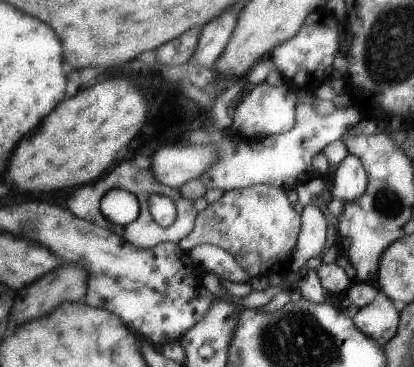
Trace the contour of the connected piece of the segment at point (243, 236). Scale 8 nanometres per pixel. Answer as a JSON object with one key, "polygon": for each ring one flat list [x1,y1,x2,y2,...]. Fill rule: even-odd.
{"polygon":[[257,183,223,192,215,202,209,203,203,210,196,213,193,232,179,243,181,248,190,252,197,244,207,243,229,253,251,278,255,276,269,277,273,273,285,276,290,272,289,256,292,256,291,250,294,250,293,244,295,244,297,232,300,230,299,214,293,212,284,191,275,185]]}

